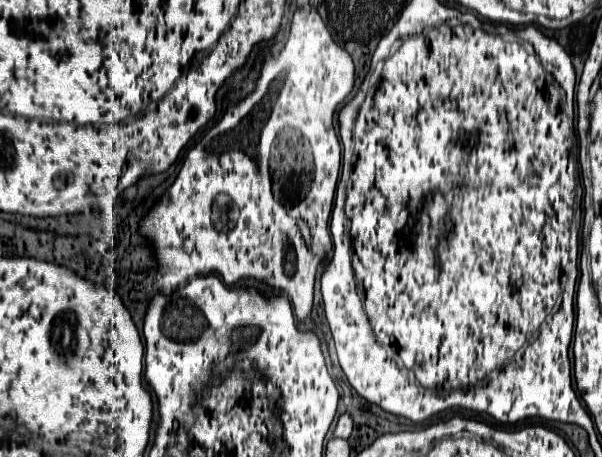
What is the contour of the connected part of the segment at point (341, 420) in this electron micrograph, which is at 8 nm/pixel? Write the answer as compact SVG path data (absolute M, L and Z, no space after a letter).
M342 413L338 417L338 423L336 423L336 429L334 429L334 437L340 437L340 439L348 439L352 433L352 419L348 413Z

